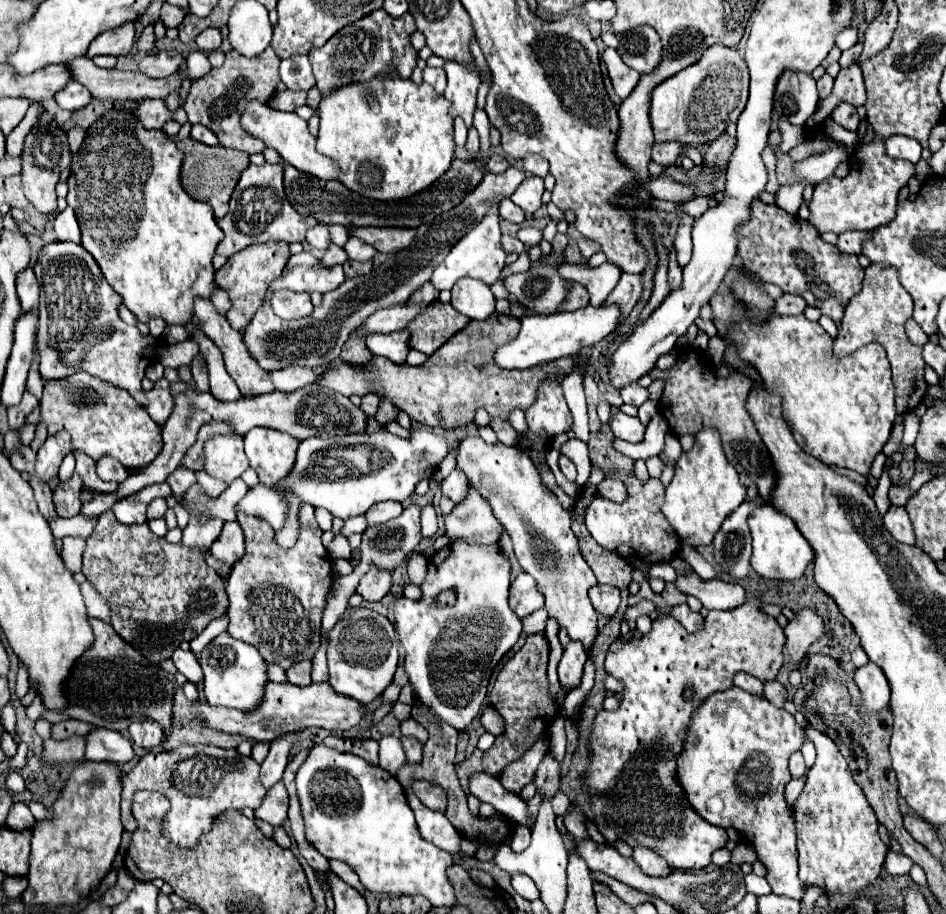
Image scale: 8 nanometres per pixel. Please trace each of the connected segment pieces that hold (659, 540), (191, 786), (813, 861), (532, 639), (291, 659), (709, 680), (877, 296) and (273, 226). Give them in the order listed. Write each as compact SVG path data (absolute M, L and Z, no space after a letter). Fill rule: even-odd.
M636 476L626 480L630 498L622 504L610 502L606 498L594 498L586 512L586 528L592 534L592 538L608 550L616 550L622 544L628 544L644 562L656 564L656 562L670 562L680 546L680 540L672 526L664 520L664 514L660 512L662 500L664 500L664 486L660 480L648 480L638 482Z
M208 744L206 746L180 746L170 752L158 752L156 756L152 752L148 752L146 756L142 756L138 760L138 764L128 774L124 774L124 778L122 778L122 824L128 832L136 830L136 820L132 818L132 796L138 790L152 790L152 792L160 792L170 798L172 810L164 818L164 834L166 834L166 838L170 838L172 842L176 842L184 848L194 846L196 840L212 828L212 820L220 812L240 810L246 806L250 806L254 810L262 804L262 800L266 796L266 790L260 784L260 764L254 758L250 758L250 756L244 758L236 750L222 750L218 746L208 746Z
M806 726L806 736L818 756L814 768L806 774L806 786L794 804L796 846L800 862L800 880L824 890L828 898L856 892L874 882L884 864L888 846L878 836L878 820L858 784L850 776L838 746L822 732Z
M542 632L530 634L526 638L526 644L500 670L494 690L492 690L492 706L506 720L506 730L502 736L496 738L494 746L486 754L476 748L469 758L456 765L455 772L464 791L467 791L469 787L468 776L470 773L484 770L492 776L498 776L512 760L520 758L536 742L536 738L548 728L548 724L554 720L558 708L552 702L552 698L548 696L548 678L546 678L548 654L550 654L550 646L548 646L548 640L544 638L544 634Z
M308 504L300 508L300 538L292 550L282 550L280 546L276 546L270 524L266 524L266 520L258 520L258 516L238 516L238 524L244 530L246 552L242 560L234 564L226 582L226 592L230 598L228 634L256 646L268 664L278 664L288 670L290 666L312 658L316 648L320 646L320 616L334 578L328 552L320 540L322 530L314 520L314 508Z
M748 600L744 606L734 608L734 610L730 610L730 612L718 612L718 610L710 612L710 614L706 616L704 628L698 630L698 632L694 632L694 634L688 634L672 616L662 616L662 618L654 620L652 630L650 630L646 636L642 636L640 640L632 638L632 640L628 640L628 642L622 642L622 640L618 638L616 642L610 644L610 648L608 648L608 652L606 652L606 672L608 672L610 676L614 676L614 678L620 678L620 680L624 682L626 690L622 692L622 702L620 702L620 708L618 708L618 710L614 710L614 712L606 712L606 710L604 710L604 712L600 712L600 714L596 716L596 720L594 720L594 730L592 730L592 750L594 750L594 752L592 752L590 772L588 772L588 776L586 776L586 784L590 786L590 792L592 792L594 822L596 822L598 830L604 834L606 840L618 840L618 838L620 838L620 840L628 842L630 846L648 846L648 848L656 850L656 852L670 864L670 868L674 868L674 870L704 870L706 866L710 866L712 854L714 854L718 848L724 848L724 846L726 846L728 834L726 834L724 828L712 826L712 824L708 824L706 820L702 820L702 818L690 808L690 804L688 804L688 800L686 800L686 796L684 796L684 792L682 792L682 788L680 788L680 784L678 784L678 780L676 780L676 766L674 766L674 762L676 762L676 756L680 754L680 748L682 748L680 742L682 742L682 738L684 738L684 732L686 732L686 728L688 728L686 724L690 722L690 714L692 714L692 710L694 710L694 704L682 700L682 690L684 690L686 684L692 684L692 686L694 686L694 696L696 696L696 700L702 700L702 698L706 698L706 696L710 696L710 694L714 694L714 692L732 688L732 680L734 680L734 674L736 674L736 672L746 672L746 674L758 678L760 682L770 682L770 680L776 678L778 670L780 670L782 664L784 664L784 654L782 654L784 642L786 642L784 630L780 630L778 622L776 622L772 616L766 616L766 614L760 612L760 600ZM626 764L628 764L628 778L610 778L612 774L622 774L622 772L626 770Z
M870 264L866 268L866 276L862 282L862 290L850 300L846 306L842 326L838 328L838 336L834 338L834 354L848 356L856 348L878 342L886 348L890 366L892 366L892 380L896 384L896 410L904 414L906 410L914 410L924 394L926 394L926 380L924 380L924 360L922 348L910 344L904 334L904 324L912 316L912 298L906 294L904 286L898 280L898 272L888 264Z
M250 164L242 174L230 198L230 212L218 220L218 226L224 232L224 240L218 244L216 254L232 256L244 250L250 244L262 244L270 240L284 242L304 242L308 228L314 228L318 222L312 216L298 214L286 200L282 186L282 166L280 164Z

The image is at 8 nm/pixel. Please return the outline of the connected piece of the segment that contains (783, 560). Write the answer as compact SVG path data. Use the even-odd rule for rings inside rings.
M762 504L756 508L750 518L748 526L752 532L752 568L758 576L770 580L796 580L804 574L806 566L814 560L814 550L806 542L806 538L798 532L796 524L782 512L778 512L770 504Z

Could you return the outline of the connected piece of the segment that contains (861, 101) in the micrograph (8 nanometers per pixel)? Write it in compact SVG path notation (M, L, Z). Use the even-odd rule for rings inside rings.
M852 64L852 66L842 68L838 72L832 94L822 102L822 108L808 120L808 126L816 126L822 120L826 120L830 116L830 112L840 102L848 102L856 108L866 104L866 90L864 90L864 80L862 80L862 70L860 70L858 64Z

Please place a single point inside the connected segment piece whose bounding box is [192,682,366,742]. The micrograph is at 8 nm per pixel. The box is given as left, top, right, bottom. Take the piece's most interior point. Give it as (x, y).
(286, 708)

